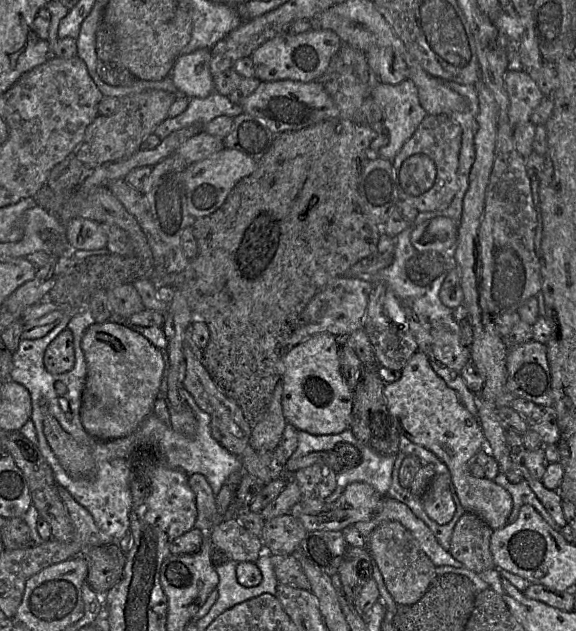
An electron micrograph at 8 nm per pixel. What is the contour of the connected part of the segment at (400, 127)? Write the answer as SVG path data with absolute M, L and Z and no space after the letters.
M409 78L398 84L375 81L369 96L381 106L381 123L389 133L389 140L379 149L378 156L392 160L427 113L419 102L415 84Z

